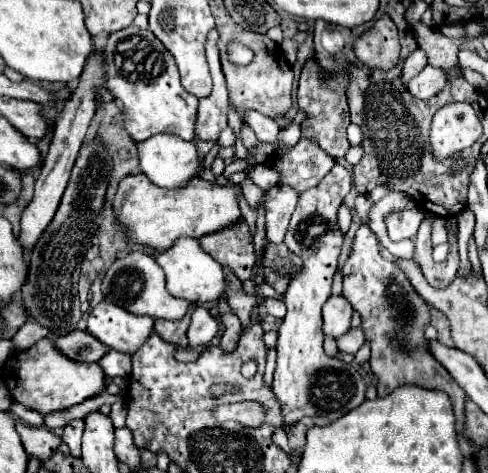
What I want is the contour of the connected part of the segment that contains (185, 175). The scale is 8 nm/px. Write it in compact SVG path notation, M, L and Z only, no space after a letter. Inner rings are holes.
M154 135L146 141L136 143L138 149L138 161L140 161L140 169L142 173L156 183L158 187L166 187L166 189L176 189L186 185L192 177L202 177L206 181L214 181L214 175L210 169L200 167L198 163L198 153L196 153L196 145L192 145L190 141L184 141L176 135Z

